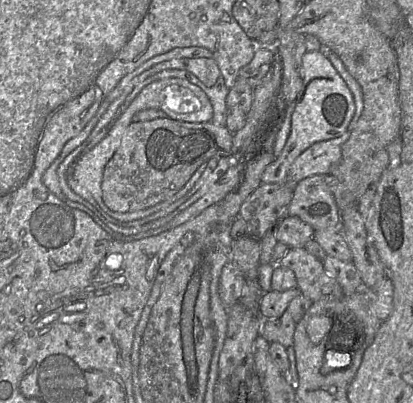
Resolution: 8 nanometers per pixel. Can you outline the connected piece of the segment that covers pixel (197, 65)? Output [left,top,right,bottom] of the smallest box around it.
[150,57,221,86]

